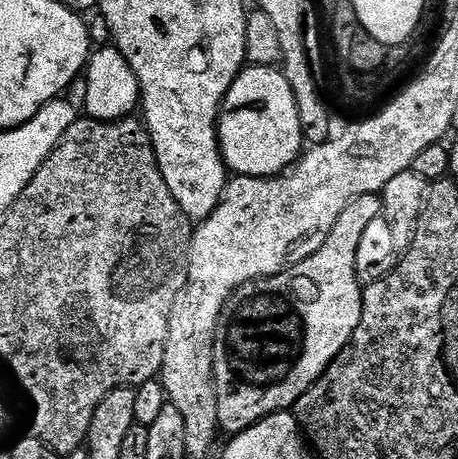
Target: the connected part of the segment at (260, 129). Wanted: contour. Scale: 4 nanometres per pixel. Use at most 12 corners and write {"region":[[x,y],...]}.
{"region":[[248,65],[218,130],[224,165],[268,179],[306,147],[283,70]]}

